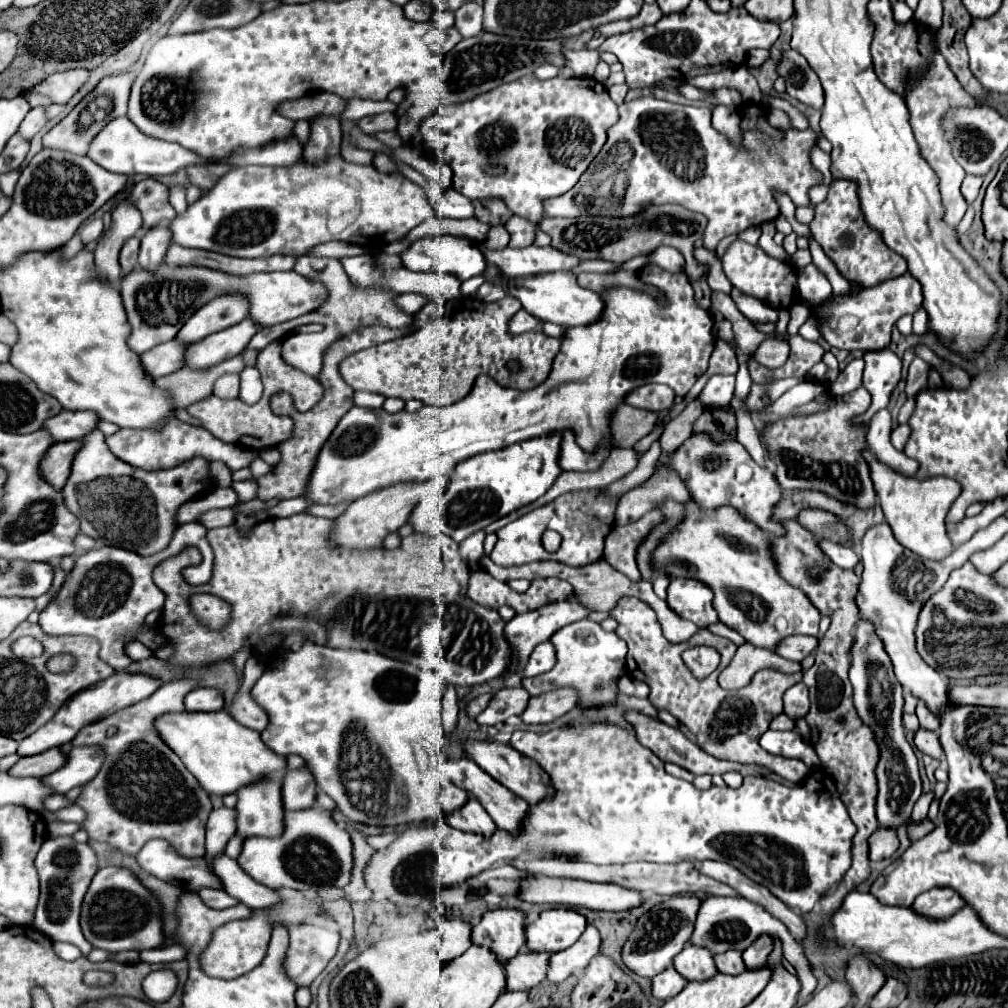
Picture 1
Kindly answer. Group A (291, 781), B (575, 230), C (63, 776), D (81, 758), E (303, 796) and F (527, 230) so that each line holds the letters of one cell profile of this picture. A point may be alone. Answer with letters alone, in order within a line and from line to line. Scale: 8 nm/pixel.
A E
B
C D
F

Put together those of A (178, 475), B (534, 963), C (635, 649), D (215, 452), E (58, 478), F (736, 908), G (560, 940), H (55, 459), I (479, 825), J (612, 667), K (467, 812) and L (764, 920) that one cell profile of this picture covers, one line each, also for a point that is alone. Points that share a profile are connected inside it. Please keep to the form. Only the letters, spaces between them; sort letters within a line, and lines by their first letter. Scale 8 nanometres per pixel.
A
B
C
D
E H
F L
G
I K
J

